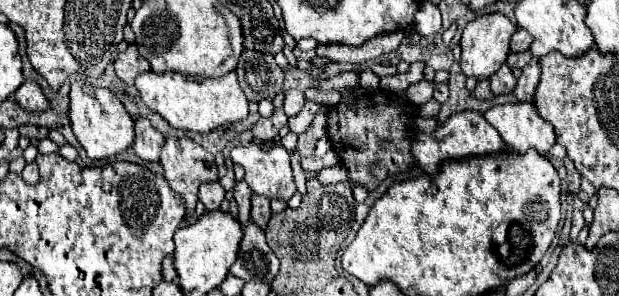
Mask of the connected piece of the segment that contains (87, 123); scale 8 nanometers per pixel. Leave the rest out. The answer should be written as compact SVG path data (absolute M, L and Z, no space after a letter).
M72 82L70 86L70 122L72 132L88 158L100 160L126 150L134 140L134 120L124 110L122 102L108 88L90 86L84 82Z

